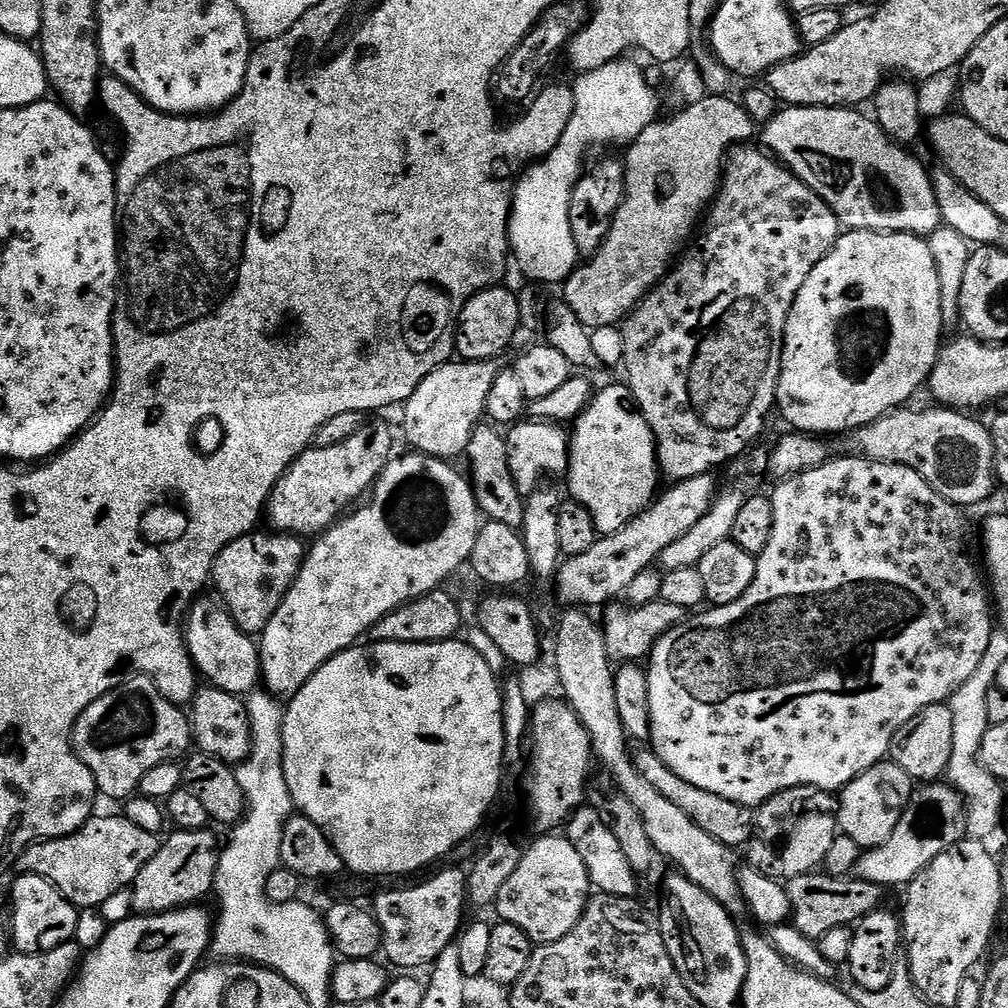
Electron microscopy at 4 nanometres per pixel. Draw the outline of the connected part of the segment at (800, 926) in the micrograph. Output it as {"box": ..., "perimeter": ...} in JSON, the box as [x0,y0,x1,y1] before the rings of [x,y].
{"box":[787,874,885,941],"perimeter":[[[809,874],[787,881],[792,907],[791,923],[801,934],[811,940],[820,941],[822,934],[843,924],[852,926],[881,907],[885,889],[855,875],[831,876],[829,874]]]}

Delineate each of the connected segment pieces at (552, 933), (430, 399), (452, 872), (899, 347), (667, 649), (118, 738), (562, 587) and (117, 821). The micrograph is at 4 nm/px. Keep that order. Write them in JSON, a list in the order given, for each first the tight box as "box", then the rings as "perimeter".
[{"box":[494,834,594,946],"perimeter":[[[540,834],[535,838],[537,840],[529,848],[523,849],[514,874],[506,878],[506,886],[502,886],[498,894],[494,911],[503,923],[518,926],[518,930],[532,939],[533,945],[539,946],[566,938],[566,934],[578,926],[594,889],[586,862],[582,862],[567,835]]]},{"box":[402,360,501,460],"perimeter":[[[496,360],[449,362],[433,370],[402,406],[404,436],[412,447],[409,449],[426,456],[436,456],[439,460],[463,457],[468,450],[470,434],[474,434],[485,415],[490,386],[494,386],[494,378],[498,378],[501,371]]]},{"box":[374,868,468,970],"perimeter":[[[444,868],[421,884],[412,884],[409,888],[388,888],[378,893],[374,915],[382,930],[382,952],[385,957],[388,955],[387,963],[397,964],[400,970],[416,970],[412,968],[431,965],[438,954],[442,954],[442,950],[446,950],[446,946],[453,944],[459,937],[465,923],[464,904],[468,903],[468,878],[465,869],[460,868]]]},{"box":[776,231,946,438],"perimeter":[[[845,231],[840,239],[810,270],[810,278],[806,278],[806,286],[798,290],[798,298],[794,298],[794,306],[790,310],[790,318],[786,318],[784,331],[784,345],[780,359],[780,377],[776,387],[776,408],[778,416],[785,420],[789,429],[805,434],[819,434],[828,438],[831,432],[845,432],[851,434],[857,428],[866,426],[888,412],[903,409],[904,404],[919,388],[923,389],[928,382],[928,375],[934,370],[936,359],[940,357],[942,339],[940,335],[946,331],[942,318],[942,302],[938,294],[938,266],[934,266],[934,254],[930,254],[930,246],[923,236],[915,236],[909,232],[853,232]]]},{"box":[646,458,994,809],"perimeter":[[[833,458],[827,464],[818,466],[814,470],[808,470],[797,476],[791,476],[788,480],[779,481],[775,485],[777,488],[770,492],[770,499],[774,506],[774,530],[770,533],[770,546],[766,546],[766,550],[762,550],[762,554],[756,557],[756,577],[754,582],[750,582],[750,590],[746,590],[746,594],[742,594],[742,598],[738,598],[738,602],[709,607],[707,609],[709,612],[701,611],[696,614],[701,614],[701,616],[693,615],[679,628],[671,628],[653,646],[646,657],[648,689],[650,690],[650,734],[652,735],[650,747],[656,751],[657,758],[668,767],[667,771],[671,775],[678,777],[682,782],[686,782],[690,786],[698,786],[698,790],[710,790],[710,794],[718,794],[718,798],[727,798],[730,802],[738,802],[744,808],[759,809],[772,796],[796,787],[814,787],[822,792],[839,793],[840,789],[845,788],[854,778],[858,778],[866,770],[881,763],[889,755],[888,747],[894,734],[902,726],[906,726],[906,722],[910,722],[910,718],[914,718],[914,714],[918,714],[918,710],[951,700],[954,693],[968,681],[970,674],[974,674],[974,670],[978,670],[978,662],[982,662],[982,654],[986,654],[986,646],[990,646],[990,638],[994,631],[994,608],[990,603],[986,576],[978,563],[977,553],[975,556],[971,546],[968,545],[968,520],[964,517],[965,509],[959,504],[942,498],[942,494],[935,492],[926,482],[926,478],[922,478],[922,474],[918,474],[906,466],[883,464],[863,458],[851,459]]]},{"box":[72,674,193,802],"perimeter":[[[135,674],[129,675],[112,692],[98,698],[98,702],[91,704],[72,728],[72,747],[78,759],[88,767],[90,774],[94,774],[97,793],[117,802],[129,799],[139,789],[142,778],[146,778],[146,774],[154,770],[154,766],[180,758],[176,756],[183,757],[189,751],[187,748],[191,749],[193,744],[189,713],[181,705],[167,700],[149,676]]]},{"box":[554,474,718,608],"perimeter":[[[709,474],[673,483],[669,492],[663,491],[622,530],[609,536],[600,536],[594,546],[586,550],[586,554],[567,557],[556,572],[554,581],[557,603],[568,608],[588,606],[584,604],[607,606],[619,601],[627,593],[630,582],[634,582],[634,578],[638,578],[642,570],[653,567],[659,561],[666,546],[678,542],[678,538],[686,534],[686,530],[691,530],[698,526],[698,522],[702,522],[718,495],[716,478],[715,475]]]},{"box":[18,814,160,909],"perimeter":[[[122,814],[93,815],[77,832],[57,840],[32,844],[18,857],[21,873],[49,880],[70,903],[79,909],[99,909],[115,892],[136,883],[138,874],[160,848],[160,836],[134,826]]]}]

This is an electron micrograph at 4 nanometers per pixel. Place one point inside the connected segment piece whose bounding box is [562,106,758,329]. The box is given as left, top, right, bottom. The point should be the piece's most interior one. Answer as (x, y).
(673, 171)

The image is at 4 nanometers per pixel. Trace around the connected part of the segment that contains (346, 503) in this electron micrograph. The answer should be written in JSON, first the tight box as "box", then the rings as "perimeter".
{"box":[266,422,393,537],"perimeter":[[[372,422],[365,423],[363,428],[346,438],[346,442],[338,442],[338,446],[307,448],[274,486],[272,497],[268,500],[266,520],[280,534],[319,537],[361,499],[359,496],[363,492],[364,495],[371,493],[377,478],[383,474],[384,467],[393,456],[391,426]]]}

